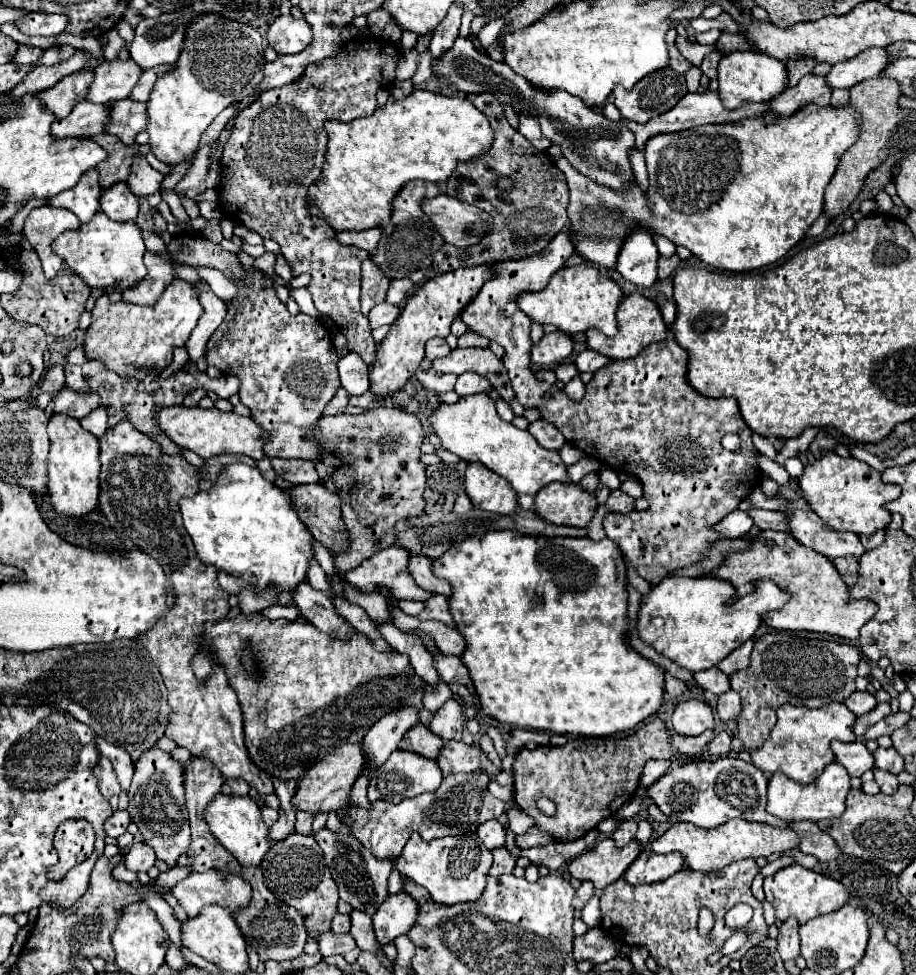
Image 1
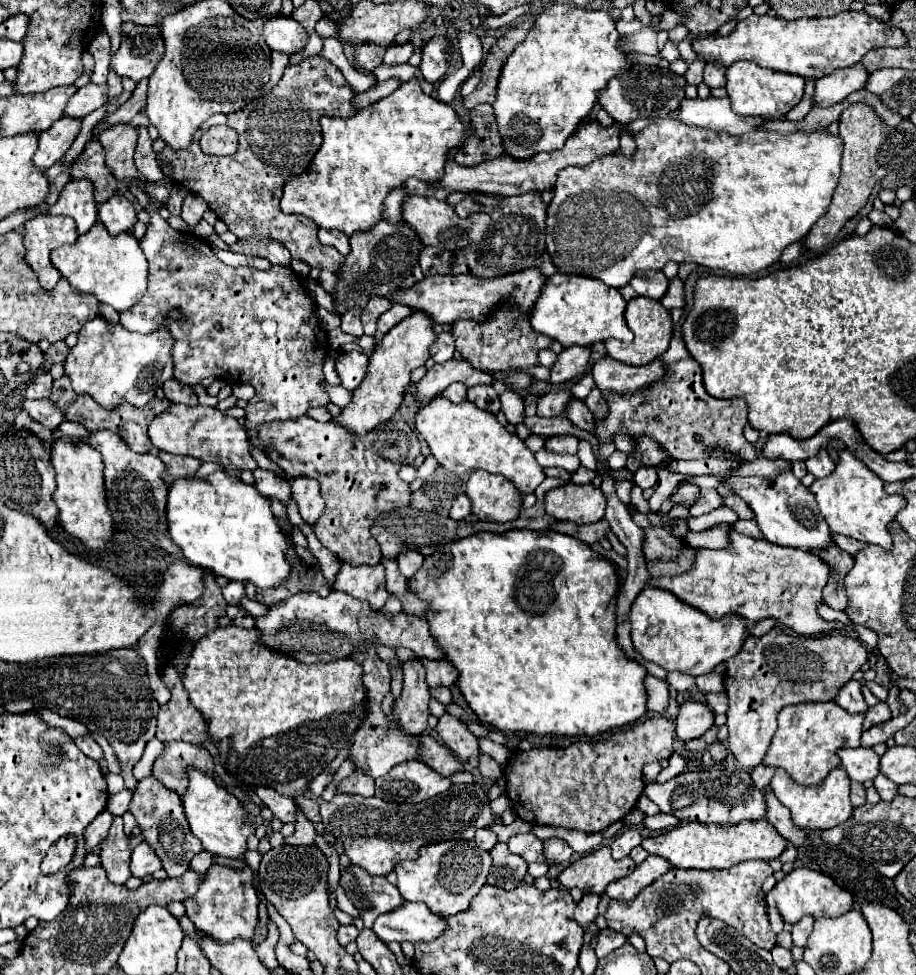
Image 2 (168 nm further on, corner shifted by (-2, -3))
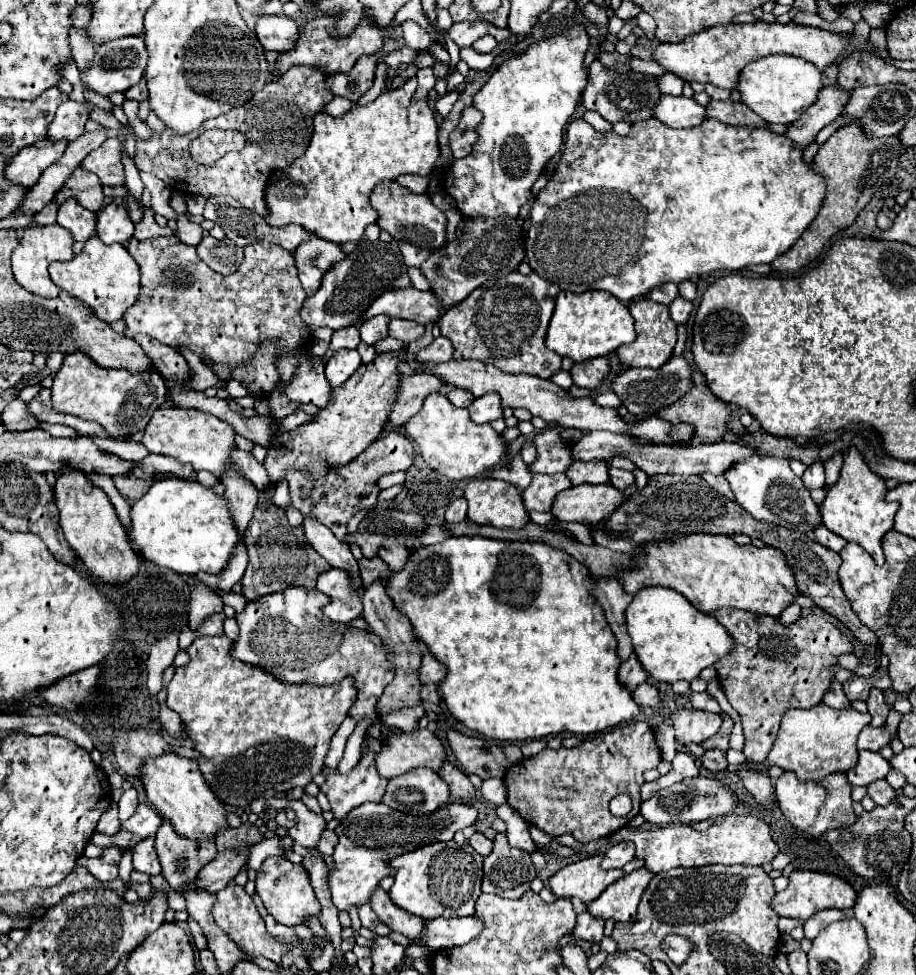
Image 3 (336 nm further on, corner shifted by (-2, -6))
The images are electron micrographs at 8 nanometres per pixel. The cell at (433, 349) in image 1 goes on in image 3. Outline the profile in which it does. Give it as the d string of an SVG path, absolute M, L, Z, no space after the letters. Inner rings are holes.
M436 337L426 349L420 349L416 353L416 359L420 361L430 361L430 363L446 363L452 359L452 353L454 353L454 347L452 343L446 339L446 337Z

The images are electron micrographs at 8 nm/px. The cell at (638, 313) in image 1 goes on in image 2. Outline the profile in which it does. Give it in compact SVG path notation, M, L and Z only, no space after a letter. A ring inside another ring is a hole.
M646 296L632 298L626 308L626 322L628 322L628 328L634 332L634 340L630 344L620 342L620 340L608 340L606 342L608 356L612 356L614 360L620 360L624 364L644 366L644 364L660 358L668 350L668 344L672 338L672 318L670 318L670 310L666 310L658 300L652 300Z

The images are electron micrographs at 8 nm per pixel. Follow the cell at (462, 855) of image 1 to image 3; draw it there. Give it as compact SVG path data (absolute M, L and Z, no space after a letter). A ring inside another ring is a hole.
M432 843L394 861L396 875L390 889L390 899L408 913L422 919L434 917L468 917L474 913L482 885L482 861L470 843Z

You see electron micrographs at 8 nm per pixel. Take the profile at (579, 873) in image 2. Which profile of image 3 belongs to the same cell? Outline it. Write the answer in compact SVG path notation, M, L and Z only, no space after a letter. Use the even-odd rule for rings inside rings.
M596 853L572 865L566 865L556 875L550 877L550 889L556 897L578 897L584 903L594 901L610 883L624 877L622 869L604 871L600 867L604 853Z

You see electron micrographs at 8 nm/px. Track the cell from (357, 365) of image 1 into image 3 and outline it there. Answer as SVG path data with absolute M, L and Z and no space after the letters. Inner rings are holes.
M342 349L338 353L334 353L328 361L326 361L326 379L330 381L332 387L340 387L342 383L346 383L352 373L362 365L362 359L358 355L358 351L348 351Z

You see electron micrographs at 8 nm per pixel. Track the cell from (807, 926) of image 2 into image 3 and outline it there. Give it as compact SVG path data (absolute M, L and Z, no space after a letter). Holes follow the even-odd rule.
M828 909L828 911L820 911L820 913L814 913L806 923L804 923L804 937L806 939L814 939L818 935L820 929L824 929L826 925L830 925L830 921L838 921L838 919L844 919L846 913L838 911L838 909Z

